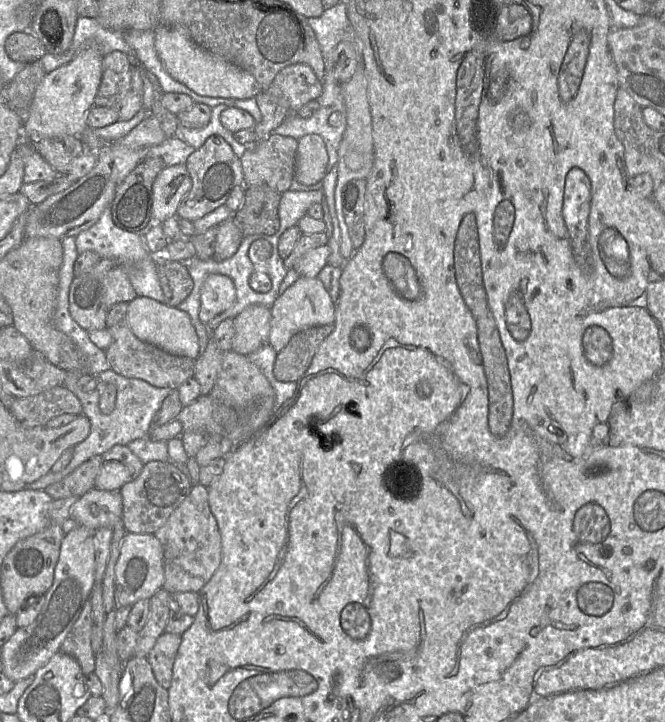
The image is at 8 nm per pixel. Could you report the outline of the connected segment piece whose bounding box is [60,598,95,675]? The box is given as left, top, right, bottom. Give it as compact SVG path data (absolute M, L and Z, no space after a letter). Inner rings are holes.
M88 598L79 618L74 623L60 647L60 652L76 659L84 675L95 670L95 653L91 647L91 632L92 606Z

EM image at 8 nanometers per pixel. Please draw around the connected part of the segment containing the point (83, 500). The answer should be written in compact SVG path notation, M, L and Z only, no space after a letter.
M92 488L77 498L70 508L70 517L79 525L93 531L111 528L121 523L123 513L122 496L119 491Z

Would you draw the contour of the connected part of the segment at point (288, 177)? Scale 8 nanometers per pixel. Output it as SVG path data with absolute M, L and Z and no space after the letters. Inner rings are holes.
M271 134L248 148L240 158L244 187L266 184L280 194L288 191L295 179L298 140Z

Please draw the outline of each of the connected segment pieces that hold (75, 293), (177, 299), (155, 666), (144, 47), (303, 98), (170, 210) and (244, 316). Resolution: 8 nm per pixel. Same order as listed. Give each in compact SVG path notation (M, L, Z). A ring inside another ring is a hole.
M101 258L90 271L75 276L70 285L70 315L87 332L106 328L109 309L102 304L102 298L106 290L106 277L113 267L113 261Z
M166 255L156 257L156 271L165 301L170 307L178 307L192 292L193 279L187 268Z
M163 632L147 656L156 680L166 689L171 685L173 665L181 639L180 634Z
M134 29L123 30L123 37L125 41L127 42L127 44L131 47L132 51L135 53L135 56L140 60L143 67L147 71L153 73L156 76L163 93L167 93L167 92L183 93L183 94L190 96L195 103L203 103L203 104L210 106L211 108L217 105L221 105L221 104L229 106L229 107L234 107L233 101L240 100L240 99L215 98L215 97L201 96L201 95L196 94L194 91L189 89L184 84L173 79L163 67L163 64L161 63L161 60L159 59L157 52L155 50L154 30L134 30Z
M296 63L281 69L276 74L271 86L264 91L273 95L283 95L289 103L290 114L297 114L305 104L320 97L323 87L321 81L316 77L309 65Z
M185 164L165 167L156 177L153 186L152 218L162 224L177 215L182 200L191 190L192 181Z
M251 305L233 319L235 335L232 351L249 355L267 343L270 333L271 309Z

